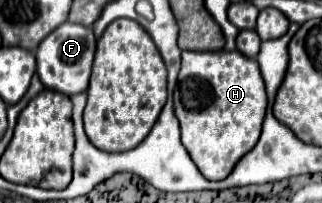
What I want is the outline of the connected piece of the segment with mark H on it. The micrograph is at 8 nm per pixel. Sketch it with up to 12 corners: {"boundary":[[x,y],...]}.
{"boundary":[[183,52],[181,140],[223,180],[261,136],[255,58]]}

